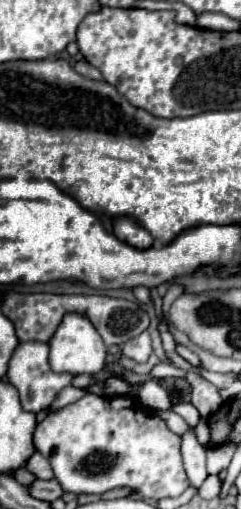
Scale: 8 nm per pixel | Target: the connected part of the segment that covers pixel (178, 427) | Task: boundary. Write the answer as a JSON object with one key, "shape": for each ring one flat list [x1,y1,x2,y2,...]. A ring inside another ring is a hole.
{"shape":[[157,409,157,411,153,411,153,415,161,417,161,419,167,423,167,427,169,427,173,433,177,433,177,435,183,435,183,433,189,429,189,425,187,425,177,413,173,413,173,411,161,411,161,409]]}

